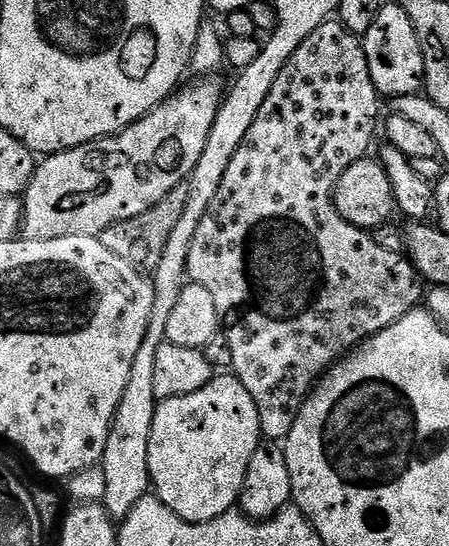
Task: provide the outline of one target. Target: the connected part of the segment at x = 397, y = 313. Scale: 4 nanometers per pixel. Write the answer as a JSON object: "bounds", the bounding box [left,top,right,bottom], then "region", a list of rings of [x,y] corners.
{"bounds":[187,20,425,443],"region":[[[328,20],[314,30],[297,48],[281,75],[273,84],[265,104],[261,104],[261,112],[257,112],[257,120],[253,120],[253,128],[245,136],[241,148],[233,152],[233,160],[225,171],[225,180],[221,180],[221,188],[217,188],[217,196],[213,196],[213,204],[201,216],[201,224],[193,236],[193,244],[189,247],[187,276],[191,282],[201,284],[213,295],[213,304],[217,308],[217,316],[221,323],[221,332],[225,340],[229,340],[229,348],[233,351],[233,364],[230,369],[241,384],[245,384],[245,392],[253,396],[253,404],[257,404],[259,432],[266,441],[282,443],[293,428],[297,416],[303,407],[303,401],[315,388],[315,383],[339,361],[346,358],[360,342],[367,341],[377,332],[389,328],[397,320],[401,320],[409,311],[416,309],[425,298],[425,282],[410,257],[389,252],[389,248],[381,248],[377,240],[371,238],[368,231],[349,224],[337,212],[335,207],[335,185],[337,180],[357,160],[368,157],[372,153],[371,141],[375,138],[375,125],[379,122],[379,102],[381,96],[376,91],[369,73],[369,60],[365,56],[363,43],[358,35],[345,29],[337,20]]]}

